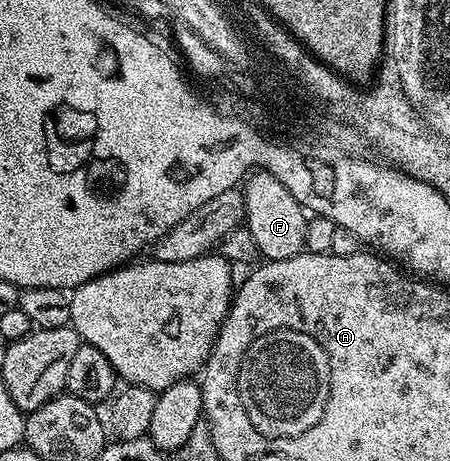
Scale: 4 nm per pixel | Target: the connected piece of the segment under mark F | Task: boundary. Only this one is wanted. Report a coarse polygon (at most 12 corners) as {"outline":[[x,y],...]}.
{"outline":[[266,170],[242,185],[264,261],[304,251],[308,213]]}

